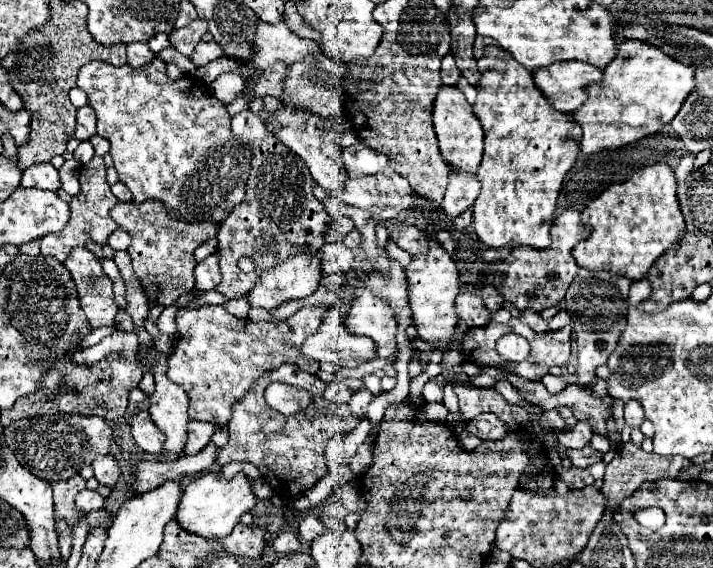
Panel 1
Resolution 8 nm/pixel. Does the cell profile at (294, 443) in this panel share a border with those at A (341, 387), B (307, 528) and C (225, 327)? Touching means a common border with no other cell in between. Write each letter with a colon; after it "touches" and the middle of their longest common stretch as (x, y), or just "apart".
A: touches (324, 397)
B: apart
C: touches (260, 375)

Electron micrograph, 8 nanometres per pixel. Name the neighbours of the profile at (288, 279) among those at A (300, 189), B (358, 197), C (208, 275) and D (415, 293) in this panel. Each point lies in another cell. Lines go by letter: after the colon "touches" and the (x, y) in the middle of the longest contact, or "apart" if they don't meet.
A: touches (278, 263)
B: apart
C: apart
D: apart

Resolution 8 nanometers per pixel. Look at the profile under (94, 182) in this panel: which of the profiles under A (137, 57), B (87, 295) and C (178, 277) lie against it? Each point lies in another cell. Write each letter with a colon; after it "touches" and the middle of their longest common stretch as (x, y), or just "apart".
A: apart
B: touches (71, 250)
C: touches (111, 216)

